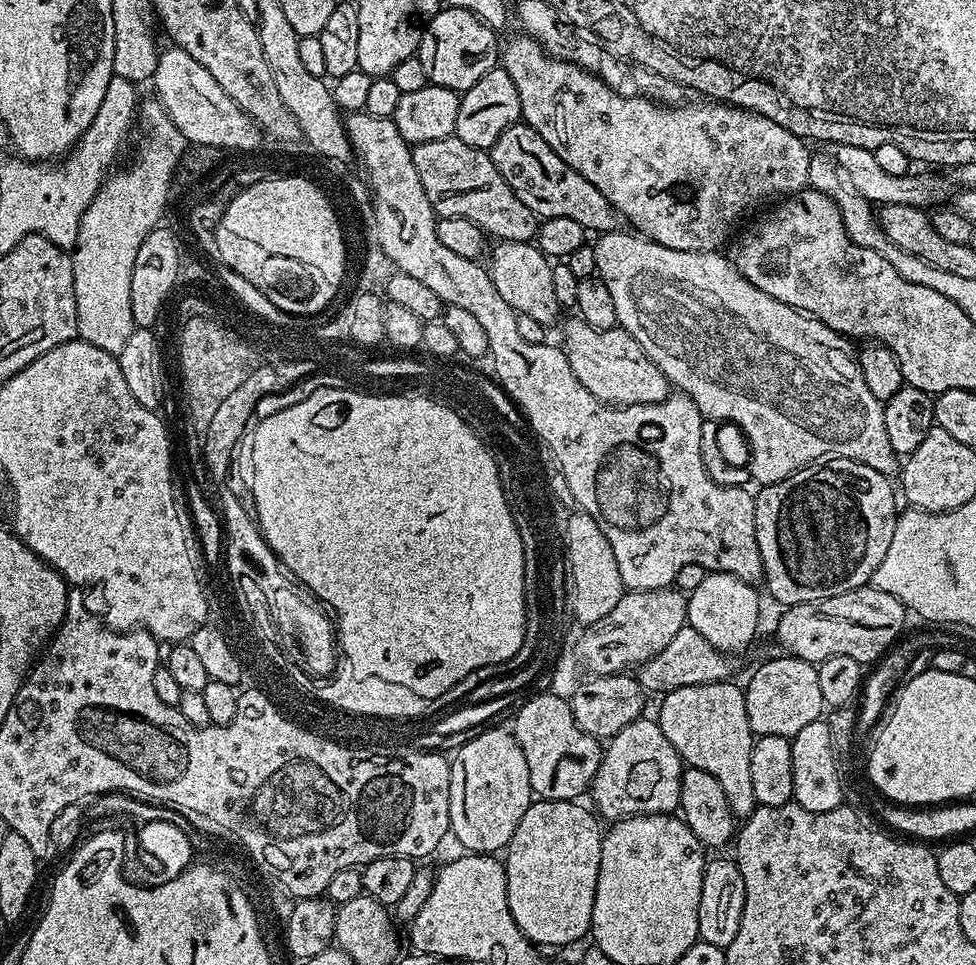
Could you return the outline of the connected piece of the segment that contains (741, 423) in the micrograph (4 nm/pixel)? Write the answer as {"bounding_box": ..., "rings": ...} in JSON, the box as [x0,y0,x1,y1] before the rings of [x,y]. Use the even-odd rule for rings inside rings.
{"bounding_box":[594,231,898,485],"rings":[[[624,231],[605,232],[597,235],[594,240],[596,275],[602,282],[606,282],[614,298],[614,310],[618,310],[617,325],[625,328],[640,343],[642,350],[646,350],[646,354],[655,362],[658,370],[666,374],[669,385],[673,389],[679,390],[692,399],[694,406],[698,406],[701,416],[717,422],[729,420],[744,431],[744,436],[748,439],[748,448],[752,451],[750,476],[753,481],[757,480],[757,485],[777,484],[790,474],[803,468],[813,467],[817,462],[824,462],[829,458],[853,460],[885,474],[897,471],[898,457],[896,451],[890,446],[889,436],[886,435],[884,405],[878,398],[874,398],[874,394],[870,394],[870,386],[866,386],[866,378],[862,378],[860,361],[853,353],[852,356],[848,353],[849,341],[845,337],[839,332],[830,330],[830,326],[814,319],[809,313],[801,312],[799,308],[792,308],[786,302],[778,302],[778,298],[770,298],[770,294],[762,294],[758,286],[750,283],[732,265],[727,255],[719,256],[716,252],[691,252],[688,248],[667,248],[656,240],[647,240],[644,236],[635,236],[632,232]]]}

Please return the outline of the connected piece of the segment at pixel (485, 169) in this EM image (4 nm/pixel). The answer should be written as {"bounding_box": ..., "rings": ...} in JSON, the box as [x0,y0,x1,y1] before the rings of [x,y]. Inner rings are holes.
{"bounding_box":[412,136,538,242],"rings":[[[447,136],[438,142],[417,144],[412,148],[414,170],[422,178],[422,190],[430,198],[430,206],[437,217],[461,216],[474,222],[489,236],[496,236],[497,241],[513,240],[528,242],[535,237],[538,218],[506,186],[506,178],[498,174],[491,155],[483,148],[466,146],[455,136]]]}

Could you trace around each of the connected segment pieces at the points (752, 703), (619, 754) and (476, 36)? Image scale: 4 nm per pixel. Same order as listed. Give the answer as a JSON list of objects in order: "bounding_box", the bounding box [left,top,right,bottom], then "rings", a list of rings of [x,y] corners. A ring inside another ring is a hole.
[{"bounding_box":[743,654,826,738],"rings":[[[779,654],[773,660],[768,660],[765,664],[760,664],[752,672],[748,684],[743,685],[744,701],[746,702],[746,718],[750,718],[750,726],[756,736],[769,736],[778,734],[789,738],[798,734],[805,726],[810,726],[810,722],[821,719],[825,715],[826,705],[822,698],[822,690],[818,683],[817,665],[806,662],[797,656]]]},{"bounding_box":[590,719,686,822],"rings":[[[648,719],[635,720],[630,722],[630,726],[618,730],[618,734],[611,737],[603,749],[596,777],[592,779],[590,797],[592,796],[593,802],[591,801],[591,803],[594,805],[595,811],[605,821],[607,821],[606,819],[608,822],[625,820],[627,816],[663,816],[675,813],[679,809],[682,774],[686,765],[680,759],[678,750],[674,750],[674,746],[670,746],[666,734],[662,734],[659,723],[655,719]]]},{"bounding_box":[419,7,498,94],"rings":[[[441,7],[440,11],[424,25],[424,36],[420,40],[419,57],[422,62],[422,70],[426,70],[429,84],[437,84],[443,88],[449,88],[463,94],[482,78],[482,74],[489,72],[498,64],[498,44],[496,48],[497,29],[486,26],[470,10],[461,8]]]}]

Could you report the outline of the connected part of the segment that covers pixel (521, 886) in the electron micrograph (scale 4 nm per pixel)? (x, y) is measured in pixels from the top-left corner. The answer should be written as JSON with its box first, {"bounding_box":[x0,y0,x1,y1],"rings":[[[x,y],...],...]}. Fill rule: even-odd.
{"bounding_box":[502,799,602,949],"rings":[[[537,799],[526,814],[522,814],[522,822],[518,822],[518,830],[514,830],[514,838],[510,838],[506,849],[508,857],[502,860],[510,914],[528,941],[545,949],[576,944],[592,930],[594,894],[602,854],[602,827],[597,813],[588,808],[583,808],[576,800]]]}

